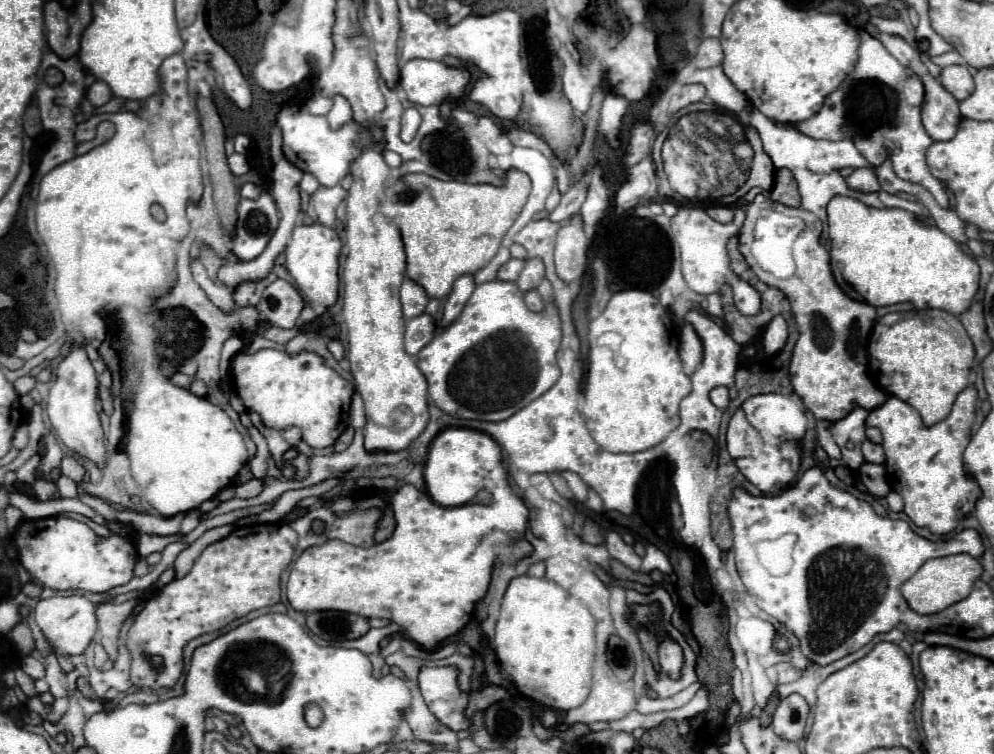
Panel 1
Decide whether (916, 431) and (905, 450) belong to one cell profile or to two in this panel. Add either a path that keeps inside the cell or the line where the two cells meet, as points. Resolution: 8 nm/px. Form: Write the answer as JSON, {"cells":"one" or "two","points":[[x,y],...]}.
{"cells":"one","points":[[914,450]]}

